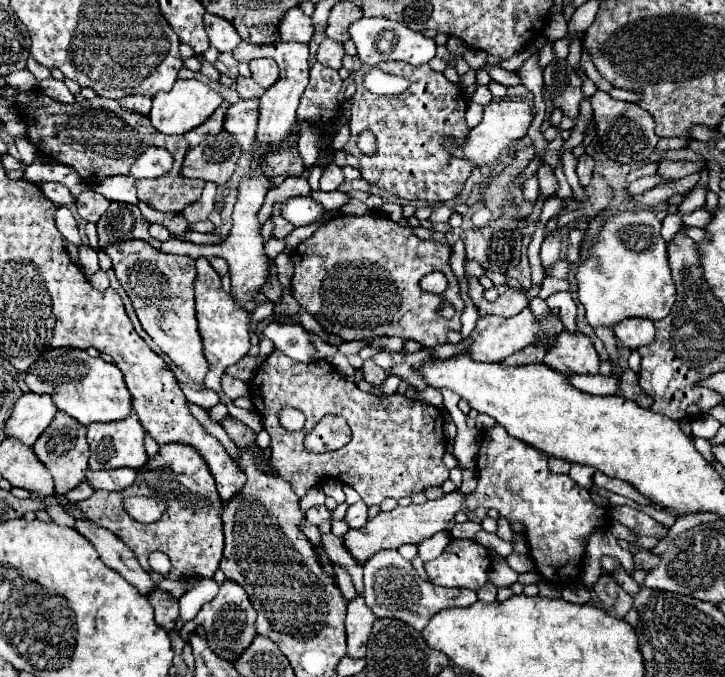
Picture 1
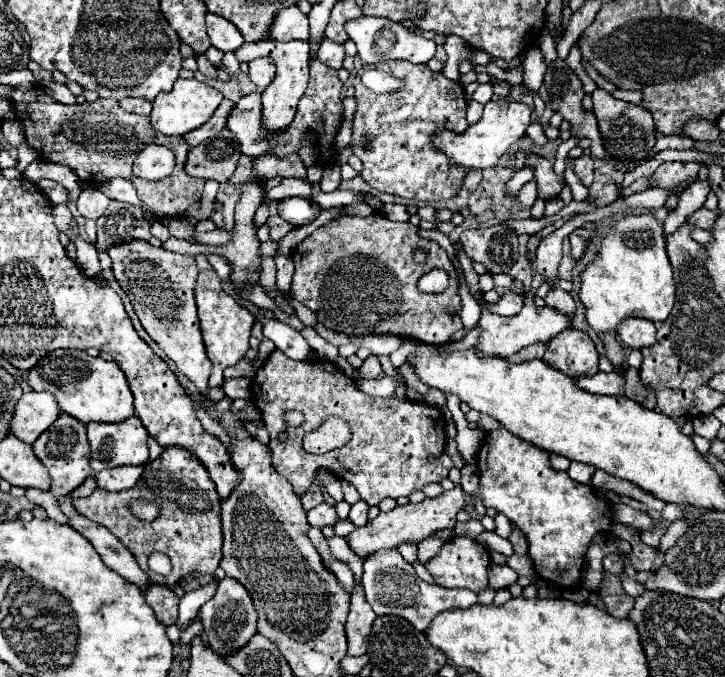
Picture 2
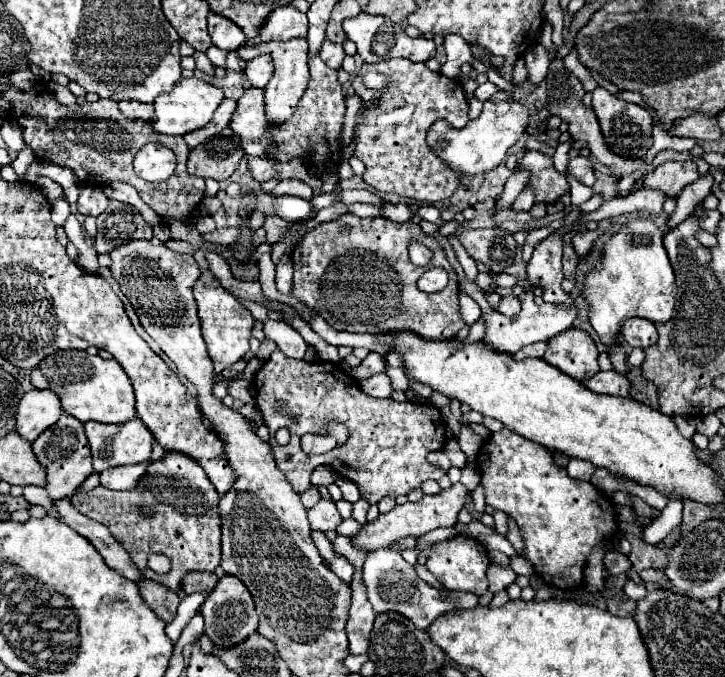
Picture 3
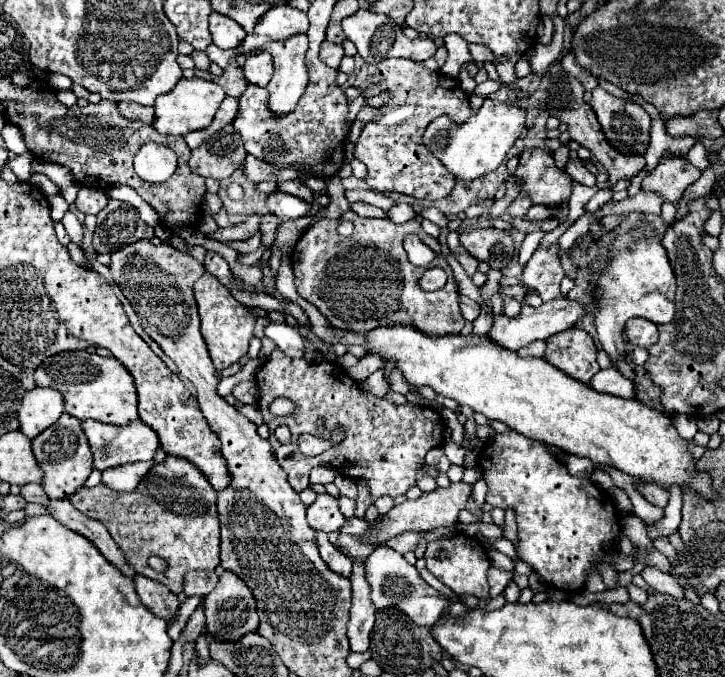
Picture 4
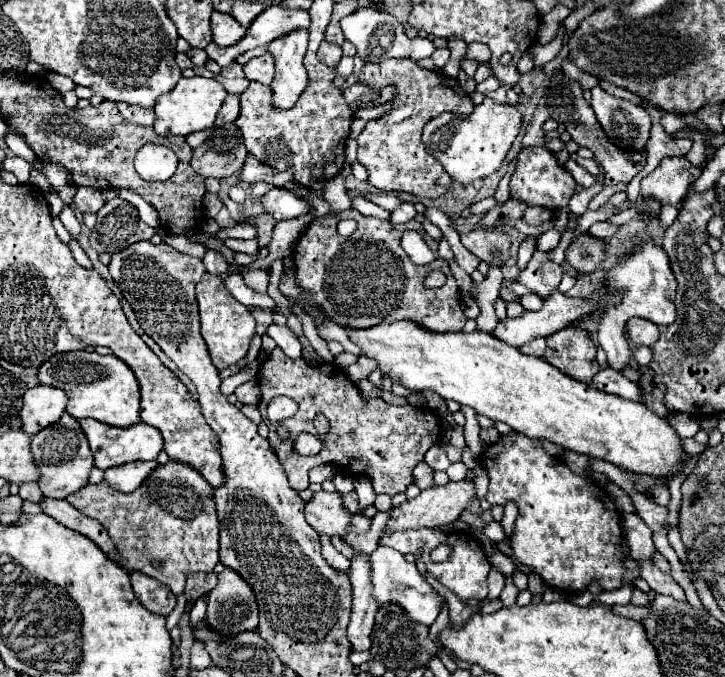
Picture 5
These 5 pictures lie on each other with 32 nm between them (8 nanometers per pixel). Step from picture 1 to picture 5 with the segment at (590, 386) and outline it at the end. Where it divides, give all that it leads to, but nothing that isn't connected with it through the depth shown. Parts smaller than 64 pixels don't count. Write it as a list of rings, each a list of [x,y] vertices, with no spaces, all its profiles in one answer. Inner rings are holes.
[[[604,368],[600,370],[594,380],[592,380],[594,388],[602,390],[602,392],[608,392],[608,394],[614,394],[614,396],[620,396],[620,398],[626,398],[626,400],[642,400],[642,390],[638,388],[636,382],[630,382],[628,378],[624,378],[620,372],[612,370],[612,368]]]

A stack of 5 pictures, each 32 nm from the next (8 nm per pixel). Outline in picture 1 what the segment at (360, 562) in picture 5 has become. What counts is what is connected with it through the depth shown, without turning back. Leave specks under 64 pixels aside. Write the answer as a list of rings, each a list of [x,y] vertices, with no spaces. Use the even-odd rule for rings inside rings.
[[[356,596],[346,608],[346,636],[348,636],[348,656],[364,658],[368,636],[372,632],[374,616],[368,610],[362,596]]]

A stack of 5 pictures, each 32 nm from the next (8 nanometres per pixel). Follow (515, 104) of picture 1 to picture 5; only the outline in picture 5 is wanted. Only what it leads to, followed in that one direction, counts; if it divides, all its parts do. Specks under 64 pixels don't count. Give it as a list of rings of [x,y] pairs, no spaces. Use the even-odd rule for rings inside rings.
[[[486,96],[484,102],[476,106],[474,112],[464,120],[456,120],[456,116],[452,114],[440,114],[438,118],[430,120],[424,128],[422,142],[428,152],[436,152],[436,160],[444,162],[444,168],[454,182],[470,184],[478,178],[490,176],[500,168],[506,152],[520,134],[520,128],[522,112],[518,112],[516,106],[500,104]]]

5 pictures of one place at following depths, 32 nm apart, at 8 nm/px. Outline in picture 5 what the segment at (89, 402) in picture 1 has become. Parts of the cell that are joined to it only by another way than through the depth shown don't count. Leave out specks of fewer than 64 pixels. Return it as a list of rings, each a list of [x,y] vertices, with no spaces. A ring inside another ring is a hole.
[[[86,350],[56,354],[38,368],[38,382],[54,388],[60,386],[68,396],[66,412],[78,420],[94,418],[122,428],[140,422],[140,390],[136,378],[132,376],[132,370],[112,354],[100,356]]]

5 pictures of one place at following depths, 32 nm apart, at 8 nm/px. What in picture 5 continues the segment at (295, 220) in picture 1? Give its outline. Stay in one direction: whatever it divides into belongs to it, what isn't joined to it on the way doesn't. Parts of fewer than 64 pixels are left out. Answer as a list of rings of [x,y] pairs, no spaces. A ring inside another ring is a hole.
[[[272,188],[268,194],[264,194],[262,204],[268,214],[276,216],[276,220],[288,220],[310,212],[308,202],[304,202],[302,198],[284,188]]]

